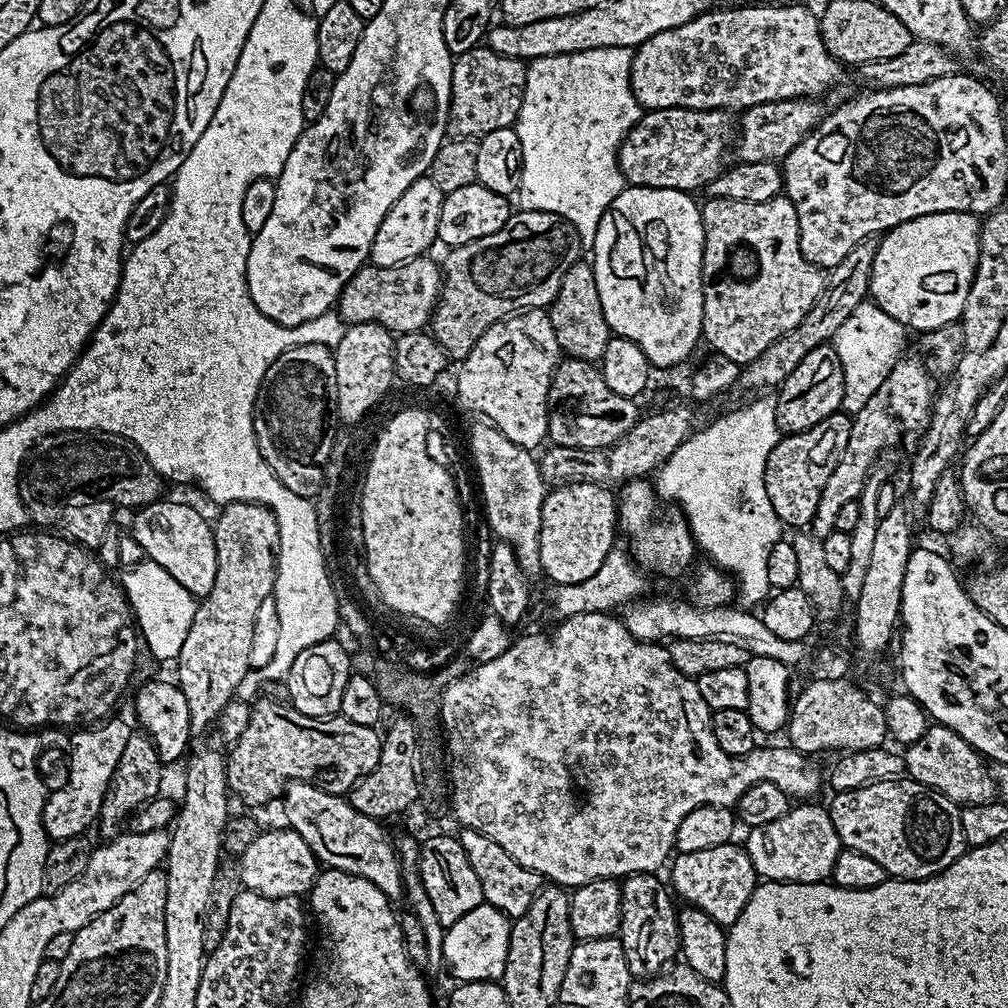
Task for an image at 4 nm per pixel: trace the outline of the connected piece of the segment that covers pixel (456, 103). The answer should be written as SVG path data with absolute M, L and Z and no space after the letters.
M487 46L466 50L466 54L455 57L452 61L447 135L479 138L490 134L490 130L513 127L522 106L527 73L525 61L500 56Z

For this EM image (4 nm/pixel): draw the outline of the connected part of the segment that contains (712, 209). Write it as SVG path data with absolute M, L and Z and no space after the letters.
M787 195L766 202L734 202L726 198L708 198L702 204L704 218L704 317L702 340L713 348L717 357L745 366L758 358L776 339L794 330L825 291L826 276L811 264L800 249L798 214Z

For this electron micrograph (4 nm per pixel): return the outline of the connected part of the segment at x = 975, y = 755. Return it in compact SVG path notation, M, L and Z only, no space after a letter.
M933 723L913 744L903 749L904 771L922 786L938 790L957 804L991 804L996 787L981 753L970 747L957 732L944 724Z

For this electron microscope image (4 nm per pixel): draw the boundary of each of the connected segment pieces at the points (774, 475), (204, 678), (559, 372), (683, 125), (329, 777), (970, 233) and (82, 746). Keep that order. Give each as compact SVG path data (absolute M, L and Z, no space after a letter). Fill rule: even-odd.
M841 410L822 418L818 426L810 426L810 430L793 432L785 435L770 450L770 458L764 471L766 494L770 494L770 506L774 506L774 514L778 514L781 525L792 527L792 530L804 530L814 518L814 510L818 510L818 498L822 498L822 486L826 486L826 478L834 474L834 466L838 466L838 458L842 458L842 450L846 450L846 442L852 433L852 416Z
M237 502L223 505L219 509L212 529L216 547L216 573L214 586L196 605L194 622L190 622L190 634L182 642L178 657L180 677L178 683L182 694L186 694L186 706L190 708L193 729L204 728L225 711L229 702L237 695L236 687L250 671L250 642L254 642L254 630L258 618L258 606L273 595L276 584L276 557L280 547L280 531L276 516L263 504Z
M561 359L548 392L547 439L558 447L610 447L635 426L638 419L636 404L633 397L614 394L593 361Z
M653 108L624 135L618 159L620 173L637 188L669 188L689 194L720 175L728 120L723 111L703 108Z
M260 700L251 705L249 725L242 734L235 737L232 753L227 753L229 793L240 804L264 806L285 791L289 782L312 784L332 796L351 792L353 784L362 779L380 757L381 733L375 727L358 726L342 715L330 717L307 716L292 707L291 703L280 700ZM272 772L276 778L264 797L246 794L254 792L254 784L260 782L264 774Z
M939 212L919 216L902 222L897 228L890 228L879 237L877 253L874 254L872 276L868 290L871 303L876 304L890 318L909 329L935 333L955 325L964 314L966 298L979 262L981 221L970 212Z
M105 719L95 726L76 730L72 736L70 755L68 758L68 781L60 790L48 792L44 802L44 833L49 841L65 840L75 836L83 836L89 830L92 820L100 814L100 803L104 801L106 790L112 783L112 775L118 766L118 758L122 758L122 750L126 742L134 735L124 720Z

